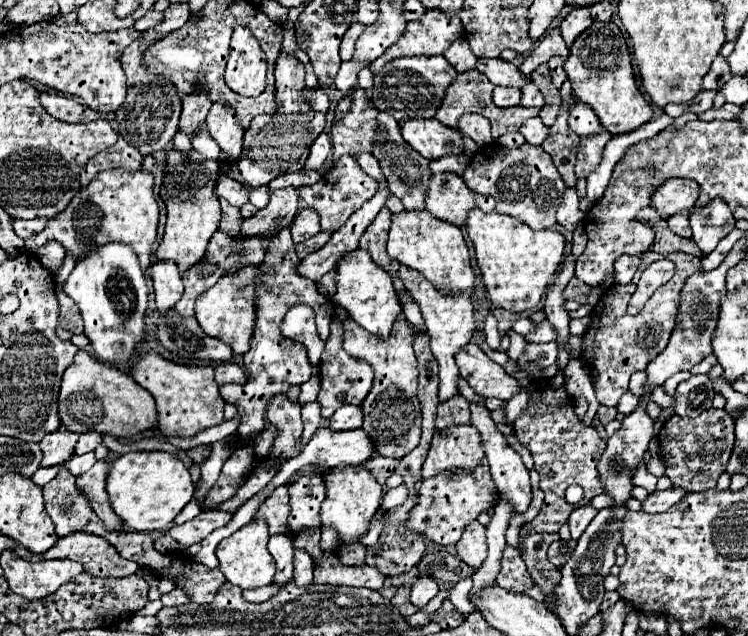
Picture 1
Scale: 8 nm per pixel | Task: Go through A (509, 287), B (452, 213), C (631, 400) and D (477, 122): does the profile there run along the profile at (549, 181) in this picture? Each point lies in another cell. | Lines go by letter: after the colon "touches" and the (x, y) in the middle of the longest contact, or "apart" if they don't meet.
A: touches (521, 221)
B: touches (478, 192)
C: apart
D: touches (485, 146)

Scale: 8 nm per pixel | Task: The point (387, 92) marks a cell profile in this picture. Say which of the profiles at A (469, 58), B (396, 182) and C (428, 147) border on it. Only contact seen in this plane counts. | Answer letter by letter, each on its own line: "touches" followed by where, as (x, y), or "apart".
A: touches (450, 64)
B: touches (391, 116)
C: touches (416, 118)

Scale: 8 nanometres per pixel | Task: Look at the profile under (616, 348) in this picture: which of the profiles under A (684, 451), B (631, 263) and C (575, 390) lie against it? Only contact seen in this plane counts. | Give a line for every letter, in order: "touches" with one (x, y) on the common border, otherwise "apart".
A: apart
B: touches (633, 275)
C: touches (586, 366)

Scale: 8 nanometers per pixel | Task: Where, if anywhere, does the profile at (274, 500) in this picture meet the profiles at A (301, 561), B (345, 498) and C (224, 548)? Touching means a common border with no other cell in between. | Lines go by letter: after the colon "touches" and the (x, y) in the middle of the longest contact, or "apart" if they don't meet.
A: apart
B: apart
C: touches (265, 522)

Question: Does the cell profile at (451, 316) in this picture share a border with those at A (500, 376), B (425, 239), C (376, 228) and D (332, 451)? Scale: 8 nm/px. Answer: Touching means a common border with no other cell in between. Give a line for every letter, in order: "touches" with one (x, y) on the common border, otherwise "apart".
A: touches (455, 359)
B: touches (433, 285)
C: touches (400, 278)
D: apart

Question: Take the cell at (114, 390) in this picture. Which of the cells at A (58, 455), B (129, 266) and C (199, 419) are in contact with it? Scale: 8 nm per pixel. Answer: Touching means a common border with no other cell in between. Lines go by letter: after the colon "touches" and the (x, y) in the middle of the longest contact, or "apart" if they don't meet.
A: touches (69, 429)
B: touches (106, 362)
C: touches (150, 395)

